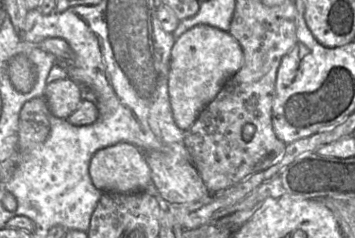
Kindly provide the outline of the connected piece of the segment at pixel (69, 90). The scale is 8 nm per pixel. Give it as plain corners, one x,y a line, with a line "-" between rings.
71,78
49,82
43,98
52,115
68,119
84,100
83,87

